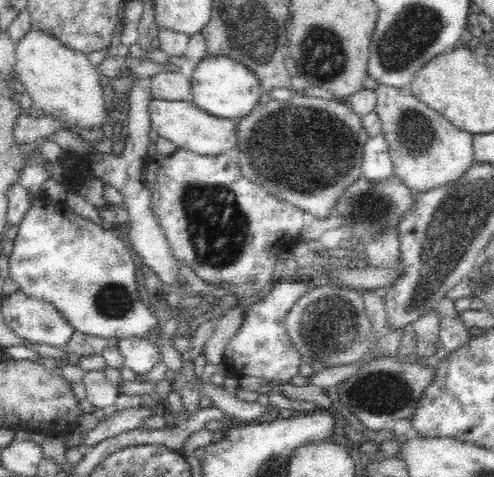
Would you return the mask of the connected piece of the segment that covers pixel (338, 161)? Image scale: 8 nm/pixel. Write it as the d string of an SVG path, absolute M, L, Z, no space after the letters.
M294 93L288 100L279 102L274 99L270 99L266 103L259 102L258 106L255 106L254 110L250 111L246 116L237 119L236 124L236 146L234 149L238 152L238 166L242 177L246 178L253 184L258 184L261 188L264 188L269 196L274 196L277 200L285 202L286 204L292 204L294 208L298 208L301 212L307 215L308 219L326 219L332 216L332 210L334 210L334 204L340 200L342 194L346 194L346 188L350 184L354 184L358 178L361 178L361 167L364 156L364 147L366 146L368 135L364 130L361 123L361 118L348 107L345 101L324 98L310 97L305 93Z

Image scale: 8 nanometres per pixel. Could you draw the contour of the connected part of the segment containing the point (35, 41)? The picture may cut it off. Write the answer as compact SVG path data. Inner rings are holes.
M30 28L16 44L15 75L25 86L33 104L42 108L46 115L61 118L72 126L99 129L111 115L107 116L104 109L100 72L87 55L68 48L47 32Z

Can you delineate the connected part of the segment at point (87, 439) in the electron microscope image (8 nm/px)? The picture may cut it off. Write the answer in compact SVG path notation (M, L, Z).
M166 403L157 405L154 408L148 406L136 406L134 408L117 410L114 415L107 416L98 422L96 427L83 436L82 443L78 446L86 450L106 438L112 438L126 431L134 430L150 416L166 411Z

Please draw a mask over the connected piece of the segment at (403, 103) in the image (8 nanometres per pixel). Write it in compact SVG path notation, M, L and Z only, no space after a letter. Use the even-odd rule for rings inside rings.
M378 85L375 110L380 117L381 135L389 146L393 176L415 192L425 192L459 180L475 161L472 137L456 128L440 113L427 107L411 90Z

